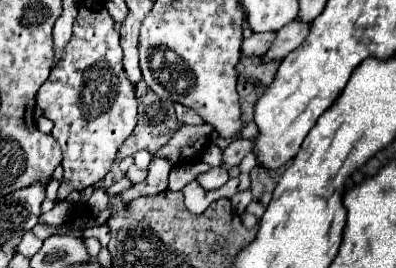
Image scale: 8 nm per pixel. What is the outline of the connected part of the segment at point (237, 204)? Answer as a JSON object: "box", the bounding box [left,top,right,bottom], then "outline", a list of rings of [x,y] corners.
{"box":[231,189,253,213],"outline":[[[250,189],[243,191],[241,193],[237,193],[231,199],[232,208],[237,213],[241,213],[242,210],[249,205],[249,203],[253,200],[252,192]]]}

